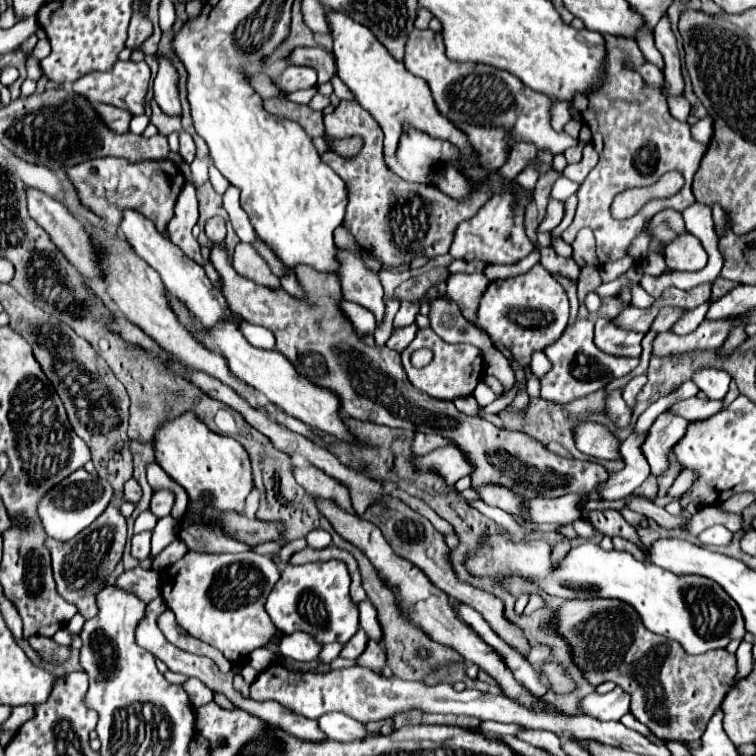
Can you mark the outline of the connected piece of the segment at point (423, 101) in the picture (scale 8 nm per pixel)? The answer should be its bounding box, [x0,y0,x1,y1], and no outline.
[326,11,468,155]

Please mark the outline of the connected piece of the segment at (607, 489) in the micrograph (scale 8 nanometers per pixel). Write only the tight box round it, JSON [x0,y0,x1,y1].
[596,437,650,499]

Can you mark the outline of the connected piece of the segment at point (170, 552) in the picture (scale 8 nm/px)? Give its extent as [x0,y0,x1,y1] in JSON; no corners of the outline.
[152,539,188,571]

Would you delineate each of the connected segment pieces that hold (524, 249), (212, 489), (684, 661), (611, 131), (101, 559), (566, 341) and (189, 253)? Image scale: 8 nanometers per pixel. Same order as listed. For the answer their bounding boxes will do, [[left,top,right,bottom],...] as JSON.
[[450,189,534,263],[154,411,252,513],[542,599,736,741],[562,35,706,265],[46,505,128,619],[540,319,638,405],[166,183,222,291]]

